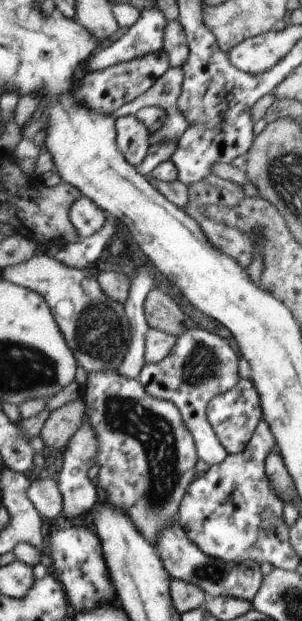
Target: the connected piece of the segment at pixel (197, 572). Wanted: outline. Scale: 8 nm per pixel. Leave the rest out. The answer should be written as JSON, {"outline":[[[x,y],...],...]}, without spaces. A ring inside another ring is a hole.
{"outline":[[[179,519],[171,526],[164,528],[160,533],[157,547],[162,556],[164,566],[173,579],[181,578],[182,580],[197,584],[209,595],[209,598],[225,596],[250,602],[260,586],[263,575],[257,562],[245,561],[234,564],[233,562],[212,558],[194,541],[189,539]]]}

